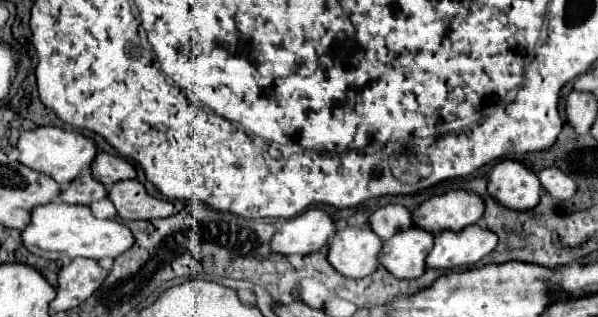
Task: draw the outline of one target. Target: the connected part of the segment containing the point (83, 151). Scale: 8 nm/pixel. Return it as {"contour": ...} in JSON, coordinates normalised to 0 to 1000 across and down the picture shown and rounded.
{"contour":[[[59,401],[52,413],[35,420],[28,445],[28,476],[32,476],[28,508],[35,508],[48,533],[75,546],[79,558],[92,565],[99,584],[112,584],[135,539],[149,533],[152,521],[149,508],[156,508],[156,495],[162,489],[162,464],[152,438],[102,401]]]}

